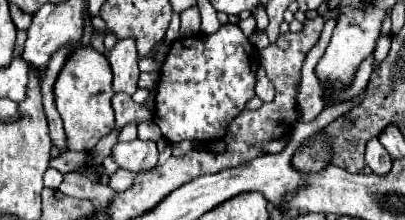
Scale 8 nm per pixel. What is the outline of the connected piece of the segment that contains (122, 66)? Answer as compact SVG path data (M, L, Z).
M124 39L118 41L116 47L108 55L112 73L114 73L114 91L134 95L138 89L138 51L136 41Z

